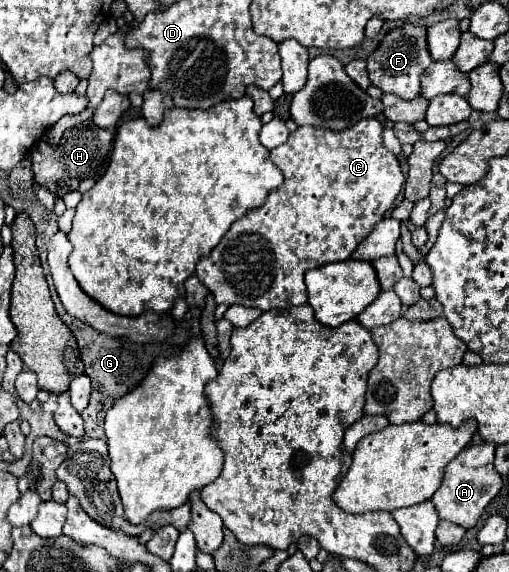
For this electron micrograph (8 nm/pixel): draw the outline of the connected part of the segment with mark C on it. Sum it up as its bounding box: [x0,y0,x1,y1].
[196,118,404,310]

